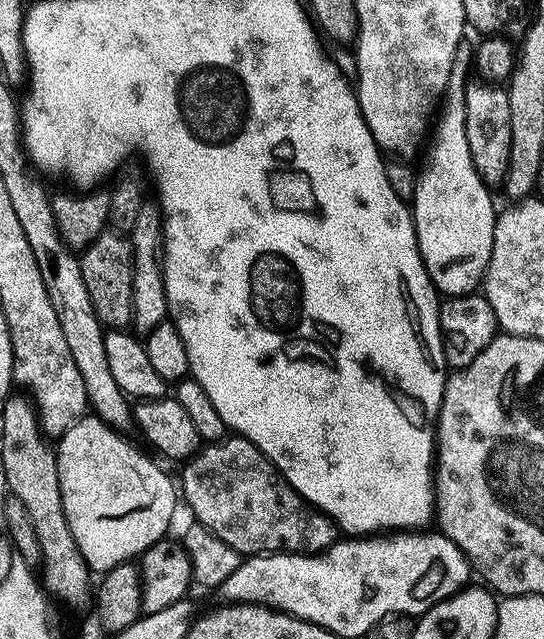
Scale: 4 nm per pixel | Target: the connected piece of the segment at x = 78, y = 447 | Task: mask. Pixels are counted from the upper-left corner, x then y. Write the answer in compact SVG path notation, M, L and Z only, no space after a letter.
M83 418L65 433L58 444L56 461L62 482L66 522L70 522L74 542L78 542L78 550L84 555L84 561L96 574L109 572L143 557L145 552L171 533L168 531L171 530L172 519L176 516L177 485L175 488L171 478L128 439L127 435L116 432L106 422Z

